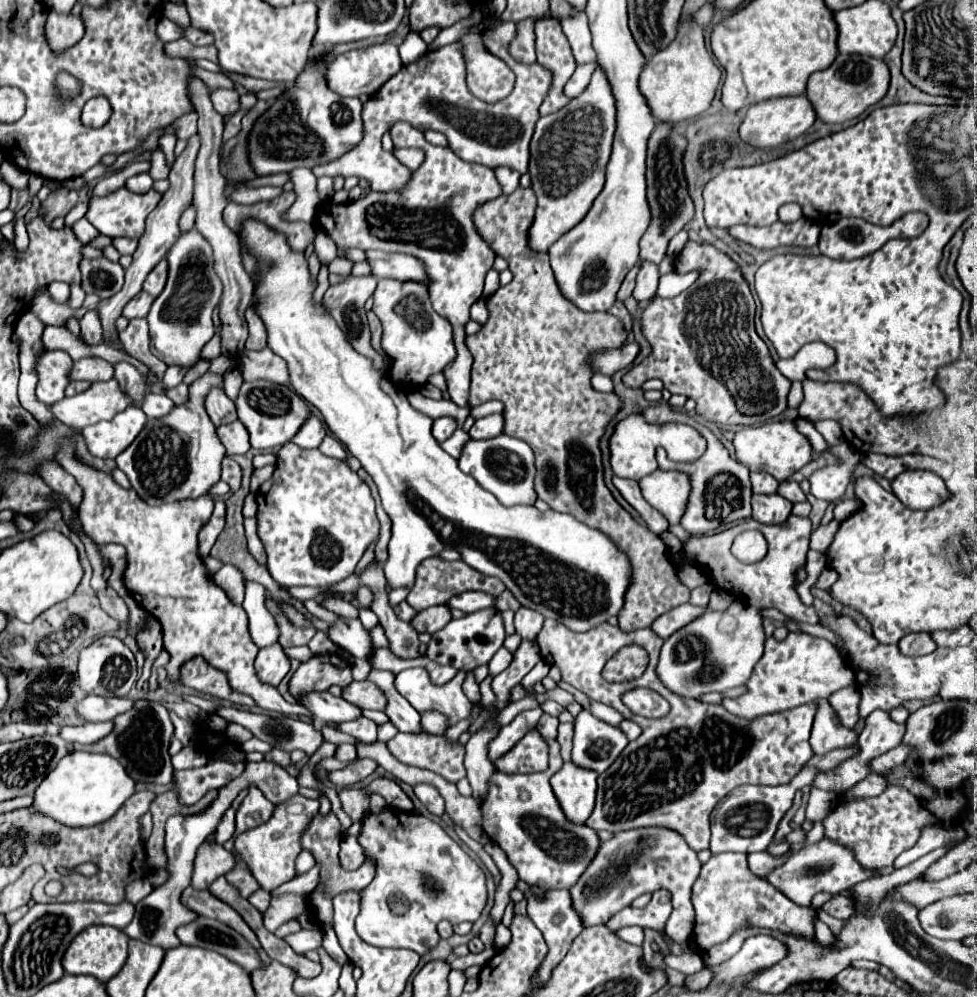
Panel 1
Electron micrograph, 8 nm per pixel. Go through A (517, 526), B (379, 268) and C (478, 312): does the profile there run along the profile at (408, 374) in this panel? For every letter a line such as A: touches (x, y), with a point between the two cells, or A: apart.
A: touches (393, 385)
B: touches (404, 281)
C: apart

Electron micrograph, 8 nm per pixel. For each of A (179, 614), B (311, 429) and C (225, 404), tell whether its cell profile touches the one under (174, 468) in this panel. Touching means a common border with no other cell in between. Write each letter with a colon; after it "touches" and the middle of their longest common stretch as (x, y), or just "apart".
A: touches (165, 503)
B: apart
C: touches (212, 390)

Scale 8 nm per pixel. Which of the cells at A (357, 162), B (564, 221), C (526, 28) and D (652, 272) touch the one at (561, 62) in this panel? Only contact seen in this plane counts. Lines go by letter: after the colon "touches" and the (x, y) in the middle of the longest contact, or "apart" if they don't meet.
A: touches (548, 86)
B: touches (556, 110)
C: touches (535, 40)
D: apart

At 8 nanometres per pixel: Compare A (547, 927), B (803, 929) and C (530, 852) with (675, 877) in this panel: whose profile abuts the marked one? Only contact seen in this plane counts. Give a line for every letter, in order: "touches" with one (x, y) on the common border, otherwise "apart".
A: touches (576, 908)
B: touches (691, 902)
C: touches (587, 867)

